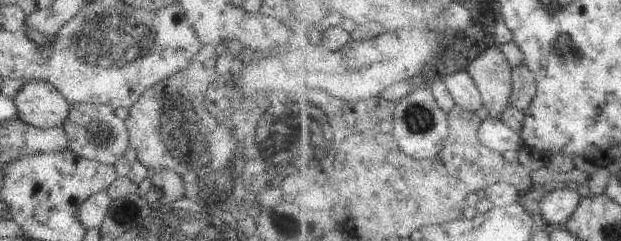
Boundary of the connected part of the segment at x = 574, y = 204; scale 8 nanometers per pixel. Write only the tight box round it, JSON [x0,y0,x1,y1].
[540,186,581,225]

